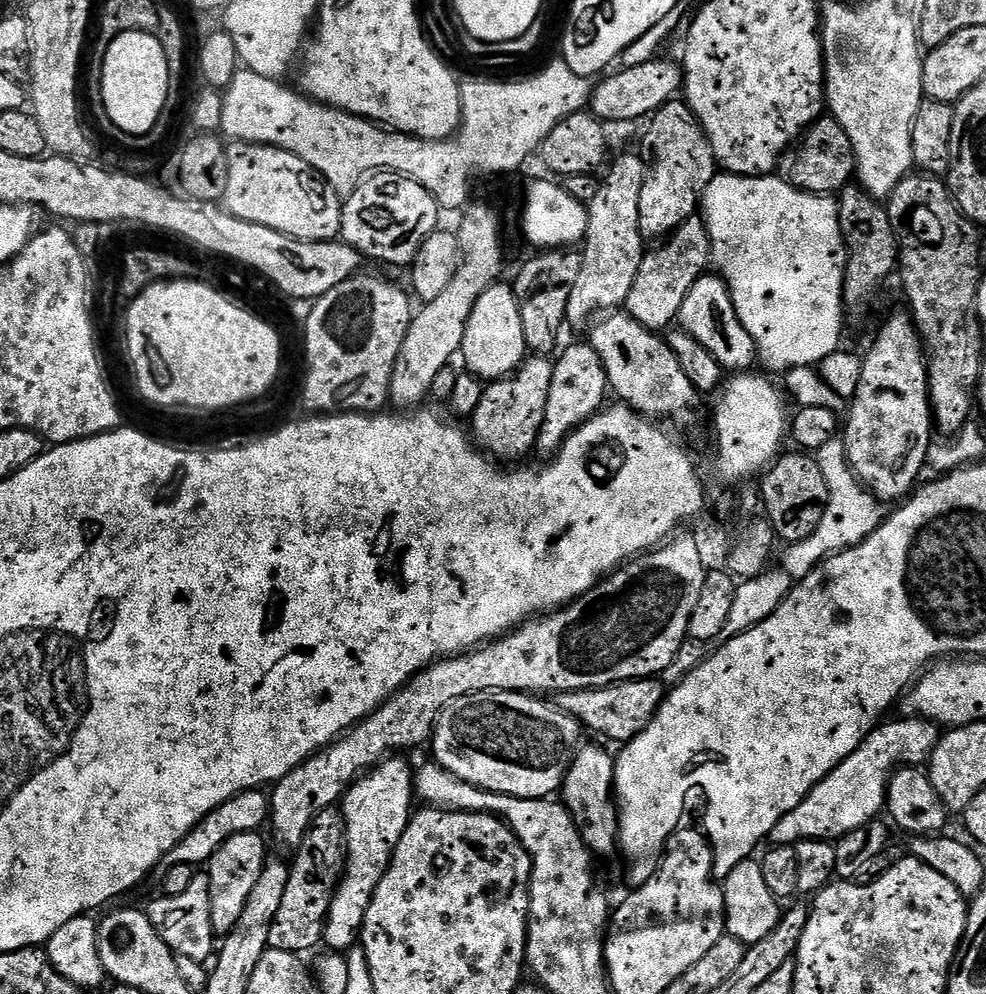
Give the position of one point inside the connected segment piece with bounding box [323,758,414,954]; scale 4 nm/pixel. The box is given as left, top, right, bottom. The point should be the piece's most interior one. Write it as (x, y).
(377, 808)

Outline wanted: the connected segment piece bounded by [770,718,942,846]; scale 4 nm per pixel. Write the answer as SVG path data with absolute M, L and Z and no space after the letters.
M889 719L887 722L877 724L873 732L858 746L858 750L854 750L854 754L850 754L850 758L846 758L837 768L830 770L830 774L826 774L826 778L822 778L822 782L818 782L818 786L814 786L810 790L810 794L806 794L806 798L802 798L802 802L798 802L798 806L794 806L794 810L790 810L790 814L786 814L780 819L778 826L774 826L772 831L771 843L795 846L803 840L835 842L846 834L858 830L858 826L866 826L866 822L877 819L886 808L888 780L892 773L901 766L923 765L931 756L942 735L941 729L931 720L907 719L892 721Z

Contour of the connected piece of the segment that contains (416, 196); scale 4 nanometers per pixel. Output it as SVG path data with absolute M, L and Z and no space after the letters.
M397 172L375 173L367 184L368 188L353 188L343 201L340 222L343 243L355 248L361 257L369 256L380 264L411 265L422 242L437 231L436 223L442 215L440 204L418 182Z

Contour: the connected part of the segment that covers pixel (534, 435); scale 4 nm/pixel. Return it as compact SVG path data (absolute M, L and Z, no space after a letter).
M544 354L529 355L512 375L491 381L470 417L470 432L475 443L500 462L520 460L528 451L531 453L546 418L550 382L554 382L554 363Z

